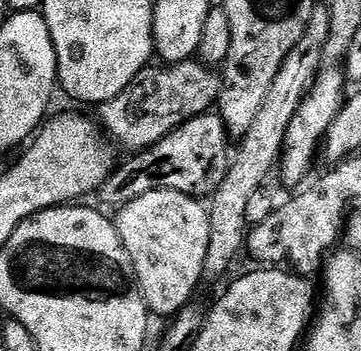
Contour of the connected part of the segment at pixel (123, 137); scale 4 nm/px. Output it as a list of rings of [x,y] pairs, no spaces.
[[[198,60],[159,64],[159,67],[151,64],[137,72],[113,100],[98,107],[98,121],[101,126],[103,121],[102,129],[112,139],[115,137],[125,149],[131,150],[127,152],[148,150],[191,118],[208,113],[219,101],[220,85],[220,75]]]

